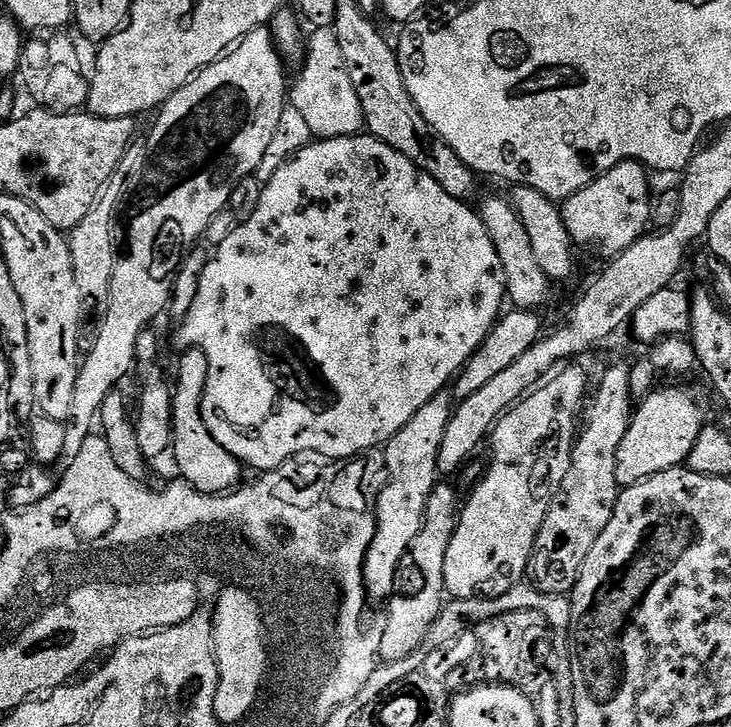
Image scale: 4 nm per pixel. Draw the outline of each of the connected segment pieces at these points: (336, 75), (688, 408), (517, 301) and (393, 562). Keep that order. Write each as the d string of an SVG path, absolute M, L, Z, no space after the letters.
M335 27L315 29L307 37L306 59L303 64L300 77L296 84L294 80L290 88L290 105L303 115L313 137L329 140L335 136L363 133L365 127L362 102L358 102L358 94L354 94L354 82L350 82Z
M657 387L649 396L635 405L632 421L626 430L626 438L622 438L622 446L618 446L616 455L616 482L621 489L634 486L646 478L671 468L681 467L687 461L690 450L694 450L694 442L698 442L698 434L705 428L704 412L700 404L684 388Z
M500 196L486 197L478 204L478 211L480 221L486 226L486 234L490 234L490 242L494 242L494 250L498 250L498 258L502 258L502 270L508 287L507 299L511 307L516 310L540 310L547 302L553 285L548 276L542 274L542 266L538 266L538 257L534 255L534 245L530 242L530 234L526 234L526 226L522 226L522 218L518 218L509 201Z
M440 392L383 445L388 485L376 500L376 533L364 563L364 587L373 601L384 602L393 595L400 559L405 559L411 549L424 521L426 502L438 483L438 450L442 450L442 438L446 438L446 426L450 426L453 411L453 393Z

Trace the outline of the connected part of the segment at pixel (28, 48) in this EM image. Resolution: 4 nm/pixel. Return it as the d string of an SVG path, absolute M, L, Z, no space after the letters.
M52 34L47 38L32 38L25 43L20 54L19 79L24 79L28 92L39 107L53 112L75 112L88 103L89 77L84 76L80 52L68 34Z

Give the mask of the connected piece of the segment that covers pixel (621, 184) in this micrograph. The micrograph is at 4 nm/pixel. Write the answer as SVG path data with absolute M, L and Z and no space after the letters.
M627 160L563 201L566 230L573 245L580 247L581 244L584 248L601 252L607 258L615 258L645 235L649 231L654 211L654 196L651 196L648 176L649 169L644 165L637 160Z

